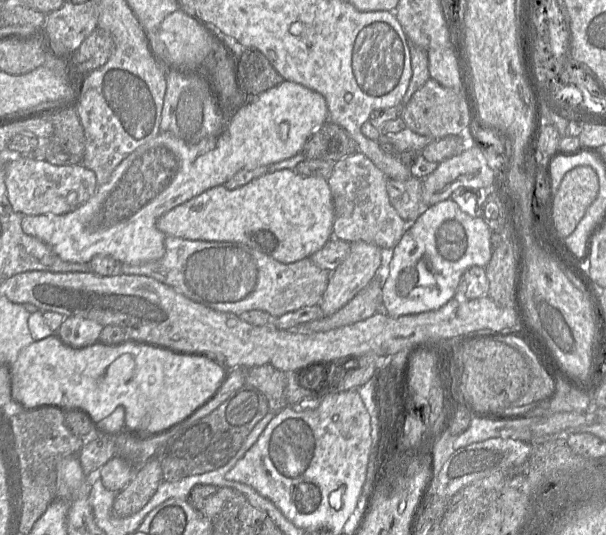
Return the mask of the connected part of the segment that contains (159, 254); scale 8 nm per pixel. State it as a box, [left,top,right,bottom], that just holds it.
[21,81,329,265]

